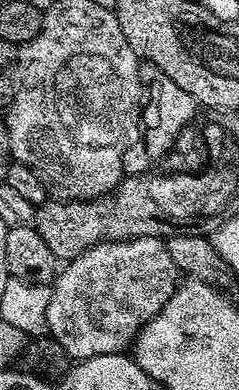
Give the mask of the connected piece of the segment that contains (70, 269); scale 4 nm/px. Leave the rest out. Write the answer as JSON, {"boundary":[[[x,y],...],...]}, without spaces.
{"boundary":[[[138,236],[132,240],[104,240],[102,244],[93,246],[89,250],[85,250],[85,254],[81,254],[77,258],[66,261],[62,265],[61,271],[56,275],[53,281],[53,287],[50,289],[51,297],[49,298],[49,306],[47,307],[47,332],[51,339],[63,347],[68,357],[72,361],[78,362],[88,360],[94,356],[104,356],[105,354],[126,353],[128,349],[135,343],[135,337],[139,335],[139,331],[154,318],[162,308],[169,302],[169,298],[175,292],[181,283],[181,273],[177,265],[173,262],[173,258],[169,256],[169,250],[166,243],[158,236]]]}

